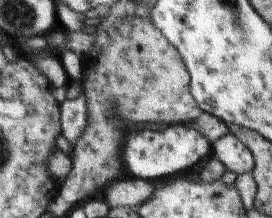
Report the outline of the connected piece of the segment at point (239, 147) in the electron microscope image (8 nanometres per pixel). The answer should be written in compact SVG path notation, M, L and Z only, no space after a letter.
M231 132L212 144L212 153L212 157L219 159L227 171L244 174L251 172L255 166L252 152Z

